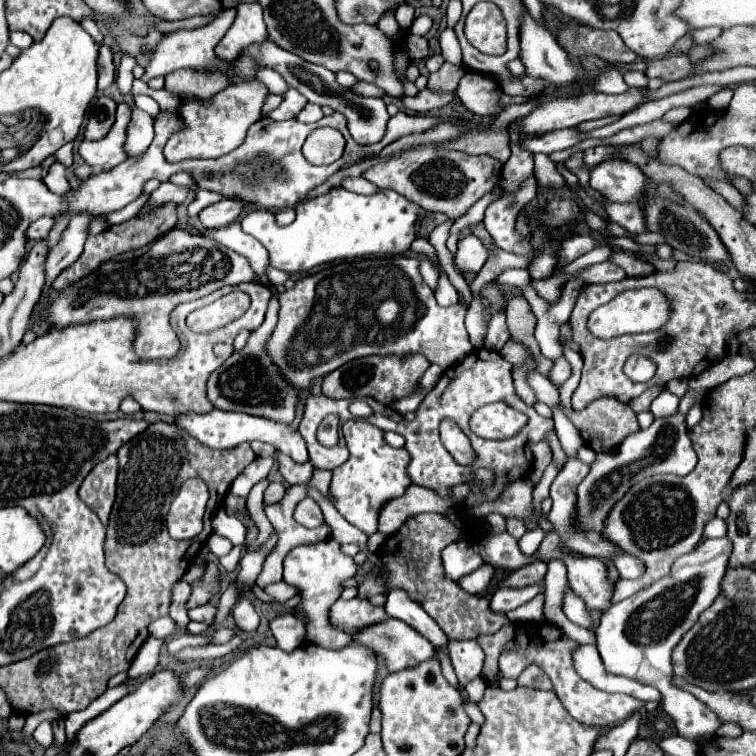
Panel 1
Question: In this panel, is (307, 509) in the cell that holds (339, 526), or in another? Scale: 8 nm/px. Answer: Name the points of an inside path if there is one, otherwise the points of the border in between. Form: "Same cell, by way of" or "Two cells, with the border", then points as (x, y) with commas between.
Two cells, with the border (307, 497), (317, 502), (317, 504), (320, 506), (324, 514), (325, 523)

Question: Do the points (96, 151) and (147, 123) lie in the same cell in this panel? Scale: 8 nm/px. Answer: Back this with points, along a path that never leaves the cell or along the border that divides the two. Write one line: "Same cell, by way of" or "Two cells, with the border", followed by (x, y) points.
Two cells, with the border (126, 158), (123, 147), (124, 142), (127, 138), (127, 127), (131, 120), (131, 107)

